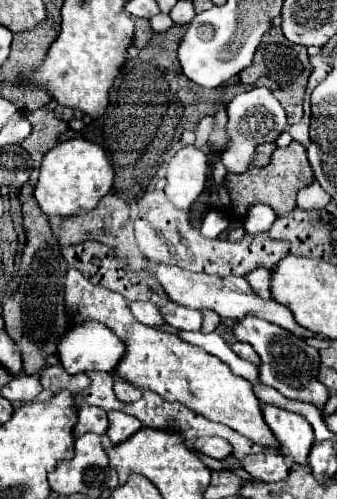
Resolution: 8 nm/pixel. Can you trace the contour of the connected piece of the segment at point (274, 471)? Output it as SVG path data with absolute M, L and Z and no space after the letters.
M260 452L260 454L250 454L242 460L242 468L260 482L280 482L286 480L288 476L288 464L280 454L270 454L270 452Z

